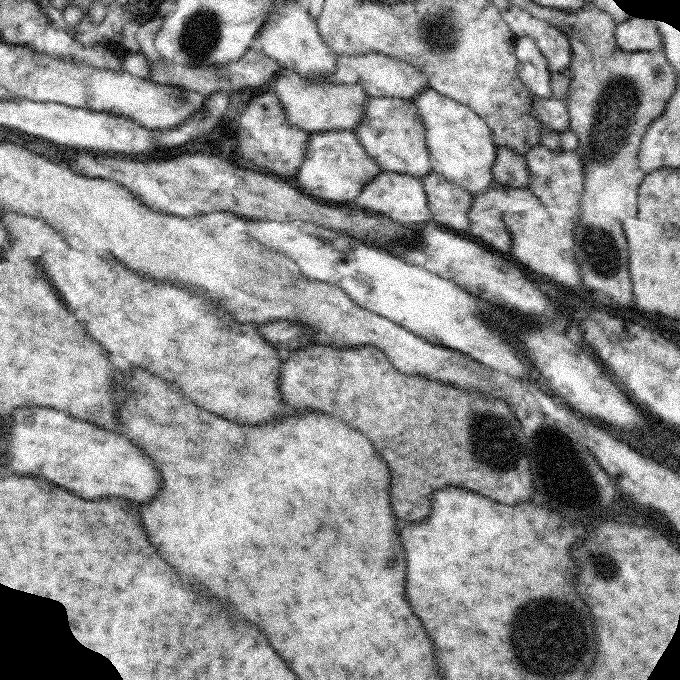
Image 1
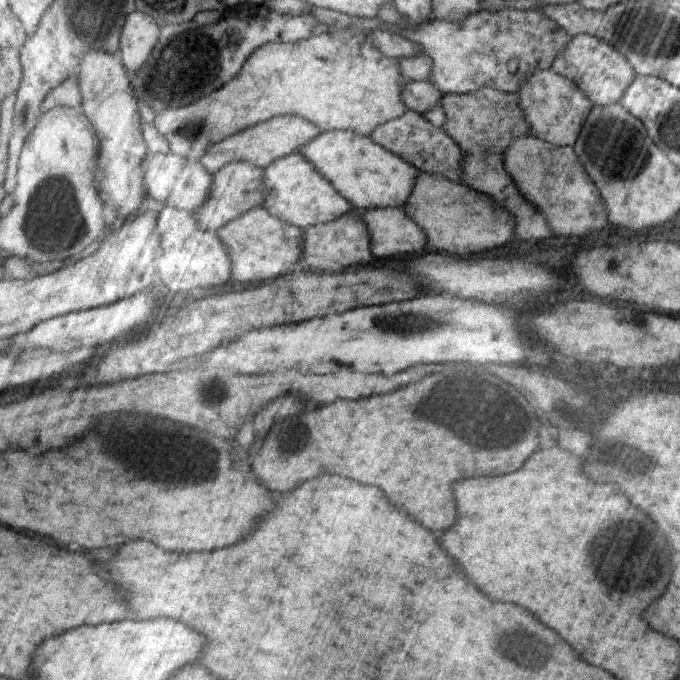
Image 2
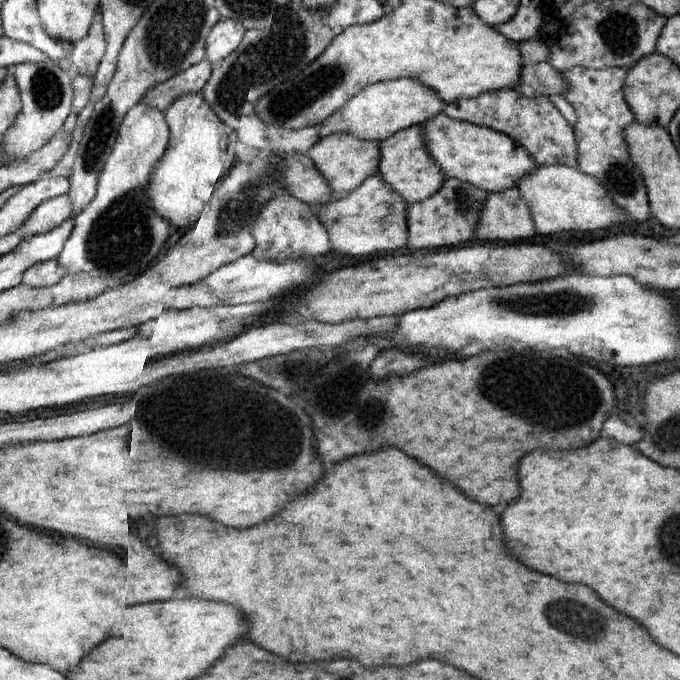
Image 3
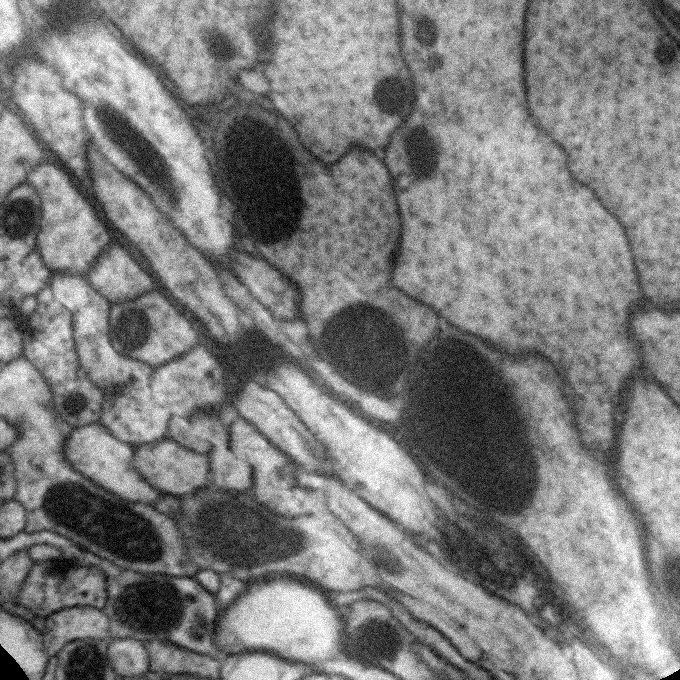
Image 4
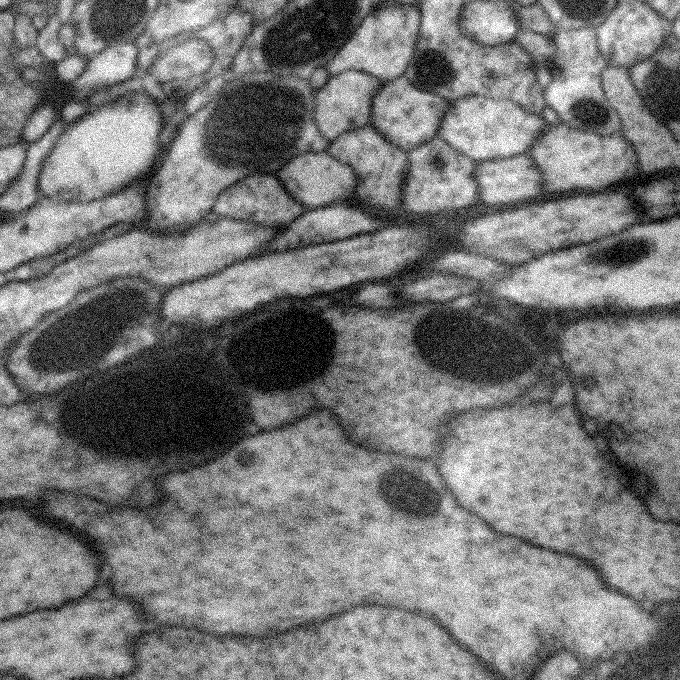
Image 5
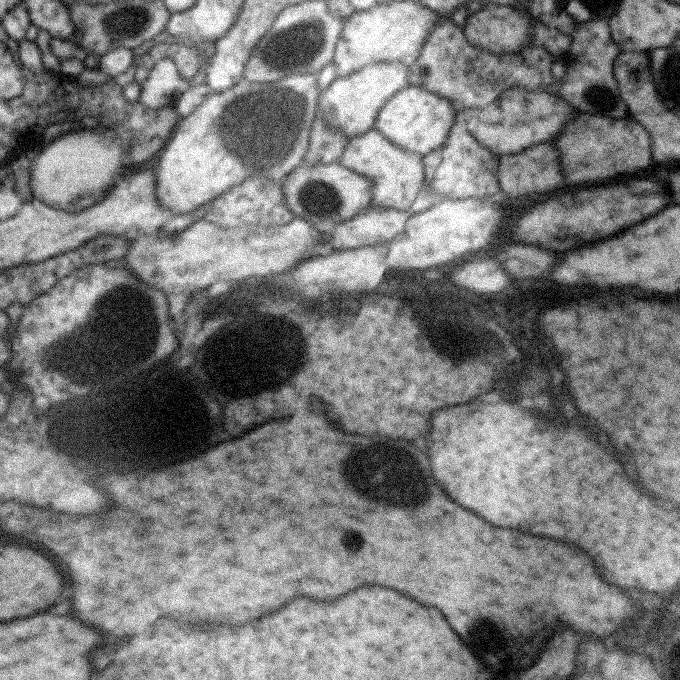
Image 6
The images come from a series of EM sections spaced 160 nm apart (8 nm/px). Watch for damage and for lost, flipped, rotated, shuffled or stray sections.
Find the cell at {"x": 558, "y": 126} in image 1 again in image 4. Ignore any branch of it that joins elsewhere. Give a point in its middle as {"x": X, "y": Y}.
{"x": 6, "y": 342}

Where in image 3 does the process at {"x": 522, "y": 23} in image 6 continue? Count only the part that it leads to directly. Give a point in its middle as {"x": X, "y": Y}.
{"x": 452, "y": 51}

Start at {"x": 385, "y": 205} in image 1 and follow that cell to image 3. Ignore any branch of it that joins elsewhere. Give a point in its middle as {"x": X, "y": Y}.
{"x": 450, "y": 218}

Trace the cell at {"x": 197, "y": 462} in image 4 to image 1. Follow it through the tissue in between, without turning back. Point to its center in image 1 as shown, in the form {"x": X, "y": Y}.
{"x": 319, "y": 107}

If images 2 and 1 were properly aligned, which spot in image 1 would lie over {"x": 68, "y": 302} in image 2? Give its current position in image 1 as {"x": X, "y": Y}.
{"x": 158, "y": 116}

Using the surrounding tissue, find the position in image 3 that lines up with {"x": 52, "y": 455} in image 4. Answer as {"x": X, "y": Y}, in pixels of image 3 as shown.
{"x": 446, "y": 57}

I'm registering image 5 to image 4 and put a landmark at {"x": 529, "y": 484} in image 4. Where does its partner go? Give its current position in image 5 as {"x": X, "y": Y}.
{"x": 97, "y": 427}

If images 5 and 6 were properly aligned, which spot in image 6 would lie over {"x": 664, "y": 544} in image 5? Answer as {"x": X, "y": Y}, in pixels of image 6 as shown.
{"x": 672, "y": 533}

